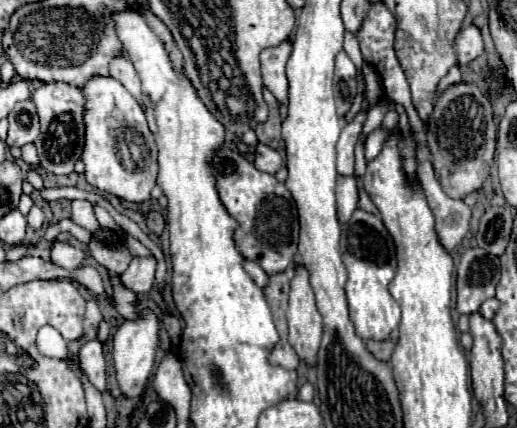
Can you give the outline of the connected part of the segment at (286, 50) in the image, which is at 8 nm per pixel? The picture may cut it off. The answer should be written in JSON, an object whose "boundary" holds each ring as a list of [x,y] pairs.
{"boundary":[[[284,40],[282,44],[266,48],[260,54],[264,86],[276,96],[280,104],[288,104],[288,80],[284,68],[290,58],[290,52],[292,52],[292,42]]]}

